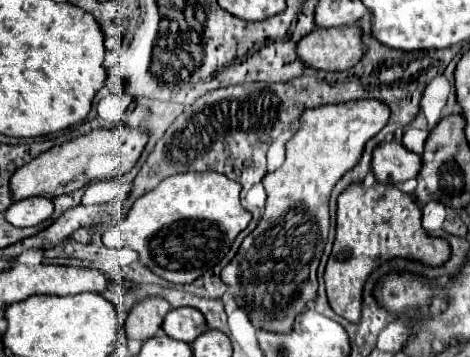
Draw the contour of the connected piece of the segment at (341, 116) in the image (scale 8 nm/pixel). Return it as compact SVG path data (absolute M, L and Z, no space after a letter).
M350 100L302 112L300 128L286 142L284 164L272 174L266 174L262 178L264 190L268 194L262 220L258 222L256 230L244 238L232 262L220 272L220 278L224 278L230 290L234 290L236 304L244 308L254 328L270 330L276 334L288 334L288 330L292 330L296 316L304 314L306 304L316 298L318 290L316 268L320 264L320 256L324 250L322 244L326 244L330 228L330 216L328 216L330 190L342 178L342 174L360 160L364 144L386 126L388 116L390 116L388 106L378 100Z

